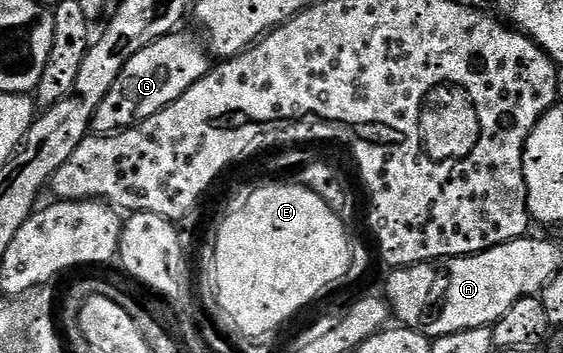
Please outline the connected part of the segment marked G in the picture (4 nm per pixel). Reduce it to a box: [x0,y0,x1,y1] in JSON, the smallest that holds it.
[90,31,212,133]

